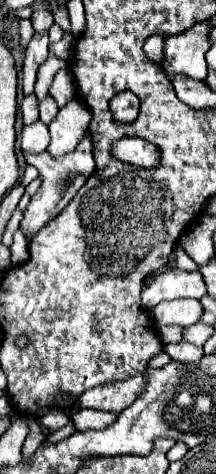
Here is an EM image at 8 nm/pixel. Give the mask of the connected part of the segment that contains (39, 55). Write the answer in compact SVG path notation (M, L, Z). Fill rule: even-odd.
M34 34L26 48L26 58L22 68L22 90L26 96L34 94L36 74L46 58L48 58L48 34Z

